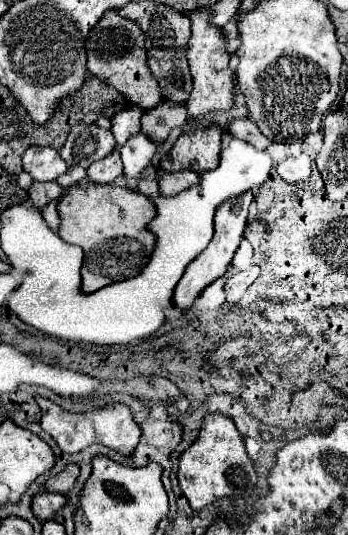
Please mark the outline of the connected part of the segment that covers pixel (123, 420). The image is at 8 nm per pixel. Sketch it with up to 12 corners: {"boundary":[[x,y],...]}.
{"boundary":[[47,398],[41,428],[67,454],[133,454],[141,428],[123,404],[71,414]]}

